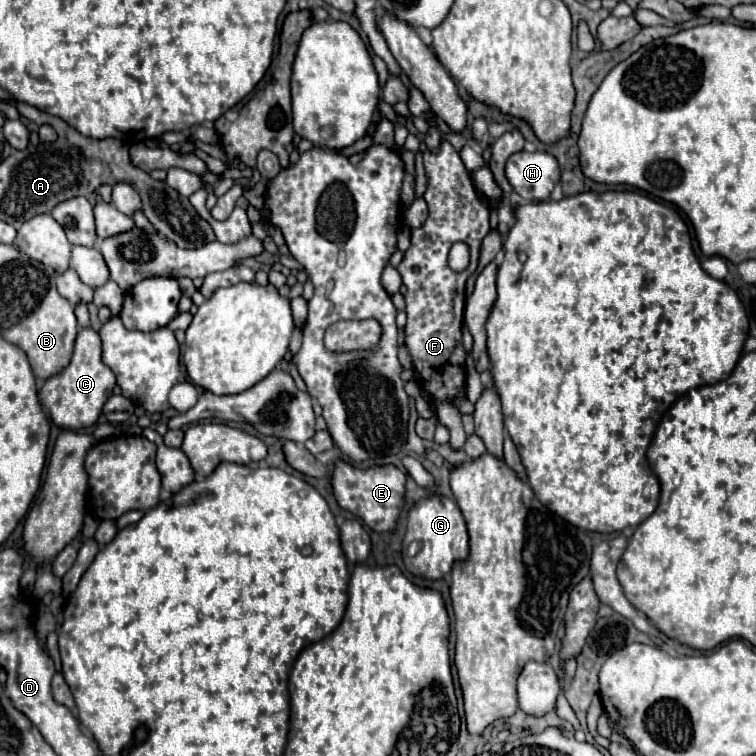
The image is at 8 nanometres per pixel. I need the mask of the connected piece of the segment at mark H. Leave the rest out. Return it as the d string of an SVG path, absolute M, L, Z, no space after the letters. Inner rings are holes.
M519 151L509 157L505 175L525 201L545 201L559 183L561 171L557 159L545 151Z

